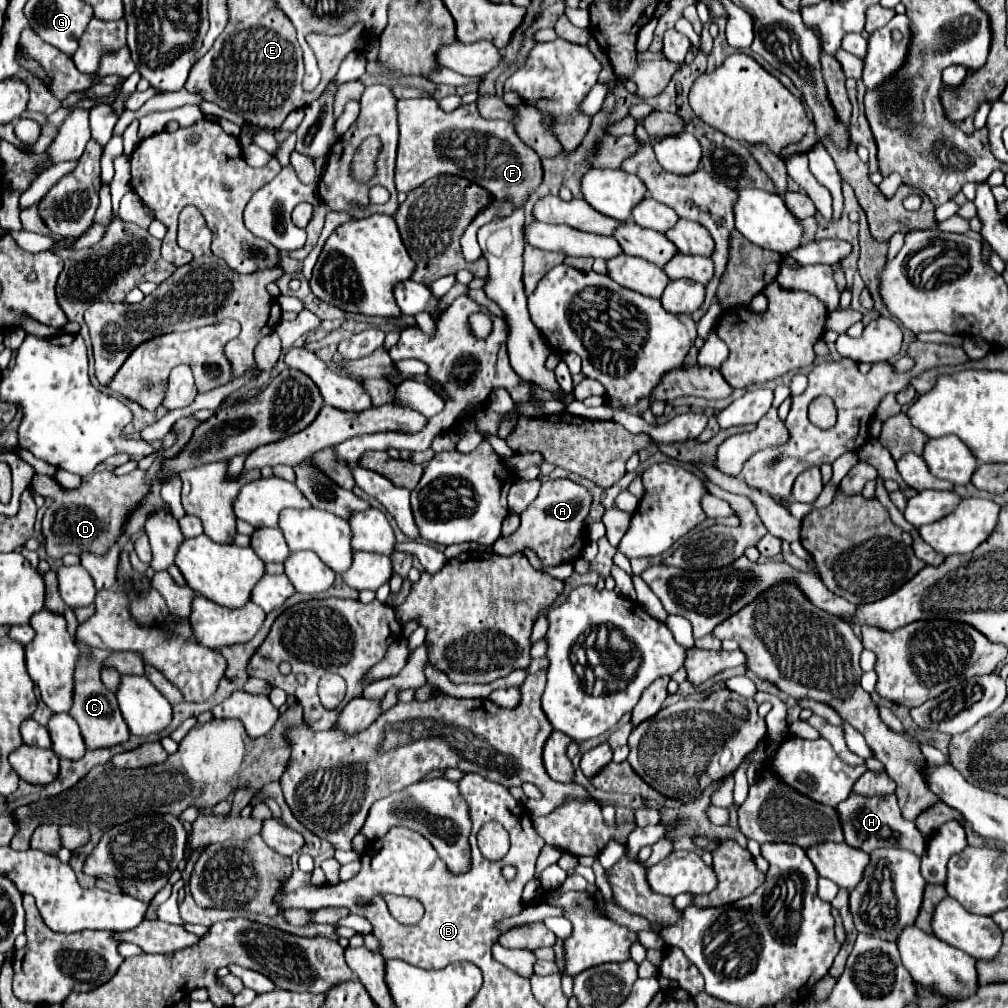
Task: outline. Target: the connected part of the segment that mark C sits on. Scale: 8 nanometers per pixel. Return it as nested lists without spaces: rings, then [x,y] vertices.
[[[92,649],[92,661],[88,661],[84,655],[76,663],[76,673],[74,673],[74,705],[70,709],[70,715],[76,719],[80,725],[84,743],[88,749],[104,749],[104,747],[114,747],[120,743],[126,743],[130,739],[130,731],[126,727],[126,721],[122,719],[122,713],[118,711],[116,695],[110,693],[102,681],[100,681],[100,663],[110,655],[110,651],[102,649]]]

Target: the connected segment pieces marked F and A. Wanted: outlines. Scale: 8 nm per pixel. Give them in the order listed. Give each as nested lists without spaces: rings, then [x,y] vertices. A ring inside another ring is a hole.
[[[398,99],[398,157],[396,189],[412,191],[434,175],[460,175],[488,189],[496,199],[510,199],[514,207],[528,203],[534,189],[542,183],[544,171],[540,157],[520,141],[514,127],[502,121],[486,121],[472,105],[444,113],[436,99]]]
[[[570,479],[546,481],[542,483],[534,503],[530,503],[530,507],[522,511],[518,531],[510,537],[500,537],[494,543],[494,551],[498,555],[516,555],[524,553],[524,549],[530,549],[538,555],[538,559],[542,559],[542,563],[546,563],[546,567],[568,563],[580,555],[580,549],[584,545],[582,523],[588,515],[590,503],[592,495],[584,487],[572,483]]]

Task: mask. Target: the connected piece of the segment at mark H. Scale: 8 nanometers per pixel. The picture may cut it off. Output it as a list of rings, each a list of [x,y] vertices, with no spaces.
[[[850,795],[846,801],[842,801],[838,807],[844,837],[850,847],[862,849],[866,853],[876,851],[880,847],[894,847],[894,849],[906,849],[918,857],[926,851],[926,837],[918,831],[914,821],[902,819],[902,813],[896,803],[896,795],[888,797],[862,797],[862,795]]]

